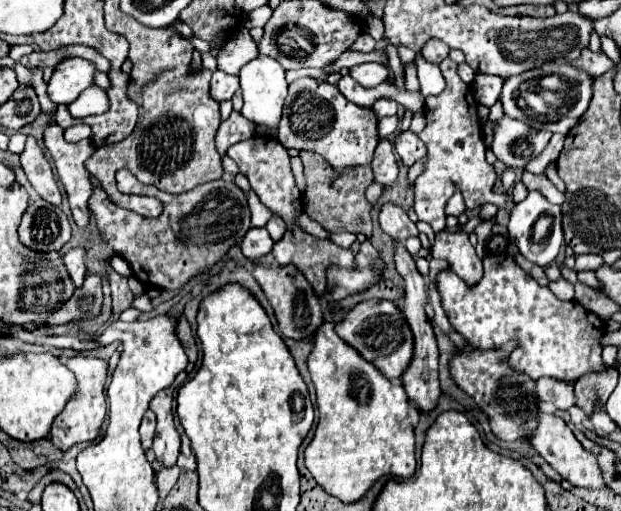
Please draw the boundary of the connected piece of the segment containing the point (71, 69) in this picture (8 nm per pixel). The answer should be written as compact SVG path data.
M71 57L59 63L53 71L53 77L49 81L47 93L55 103L73 103L81 91L87 87L95 85L95 63L81 59L81 57Z

